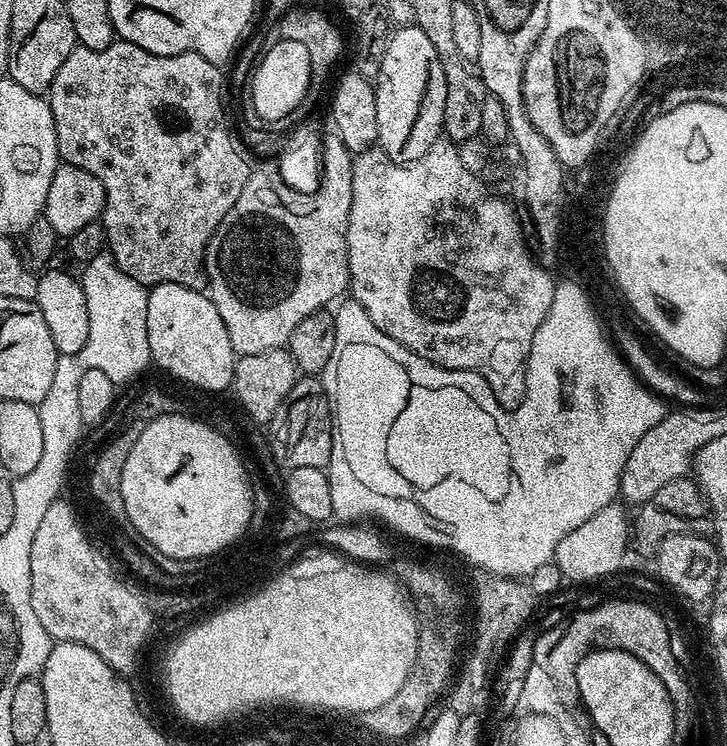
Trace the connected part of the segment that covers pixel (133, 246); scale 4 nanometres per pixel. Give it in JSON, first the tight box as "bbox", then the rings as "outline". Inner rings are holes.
{"bbox":[47,39,250,290],"outline":[[[117,39],[110,46],[106,46],[106,50],[90,50],[77,46],[70,54],[70,58],[62,62],[52,87],[47,93],[48,105],[54,114],[54,130],[60,159],[63,163],[73,164],[94,174],[94,178],[102,182],[104,187],[102,223],[107,251],[112,253],[116,264],[122,271],[133,276],[142,285],[177,284],[197,290],[203,289],[208,282],[208,272],[204,268],[204,255],[210,238],[214,230],[218,230],[222,218],[230,214],[230,206],[238,202],[238,194],[242,194],[248,181],[250,164],[244,161],[245,153],[238,147],[233,133],[232,136],[228,133],[228,124],[224,121],[224,76],[220,72],[223,71],[217,65],[211,64],[206,58],[193,52],[183,52],[177,56],[159,56],[150,54],[130,42]]]}

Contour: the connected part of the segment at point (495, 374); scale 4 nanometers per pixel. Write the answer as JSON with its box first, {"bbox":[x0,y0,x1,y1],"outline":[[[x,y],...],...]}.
{"bbox":[348,143,554,410],"outline":[[[448,143],[436,145],[436,152],[424,160],[424,164],[416,164],[412,172],[400,172],[400,164],[396,168],[388,168],[388,176],[372,176],[372,168],[368,168],[368,156],[357,155],[352,162],[352,205],[350,206],[350,218],[348,219],[348,275],[350,277],[350,296],[357,304],[361,304],[374,326],[382,330],[394,342],[406,346],[414,354],[426,358],[431,364],[437,364],[440,368],[457,368],[467,372],[477,372],[485,381],[488,380],[500,393],[496,400],[501,409],[511,410],[518,407],[526,394],[526,382],[523,373],[530,354],[530,346],[534,342],[534,334],[538,326],[546,318],[546,314],[552,305],[554,298],[554,276],[551,271],[528,249],[528,240],[524,237],[524,228],[516,217],[517,205],[511,199],[503,200],[495,196],[477,173],[466,170],[462,166],[462,158],[457,145],[448,148]]]}

